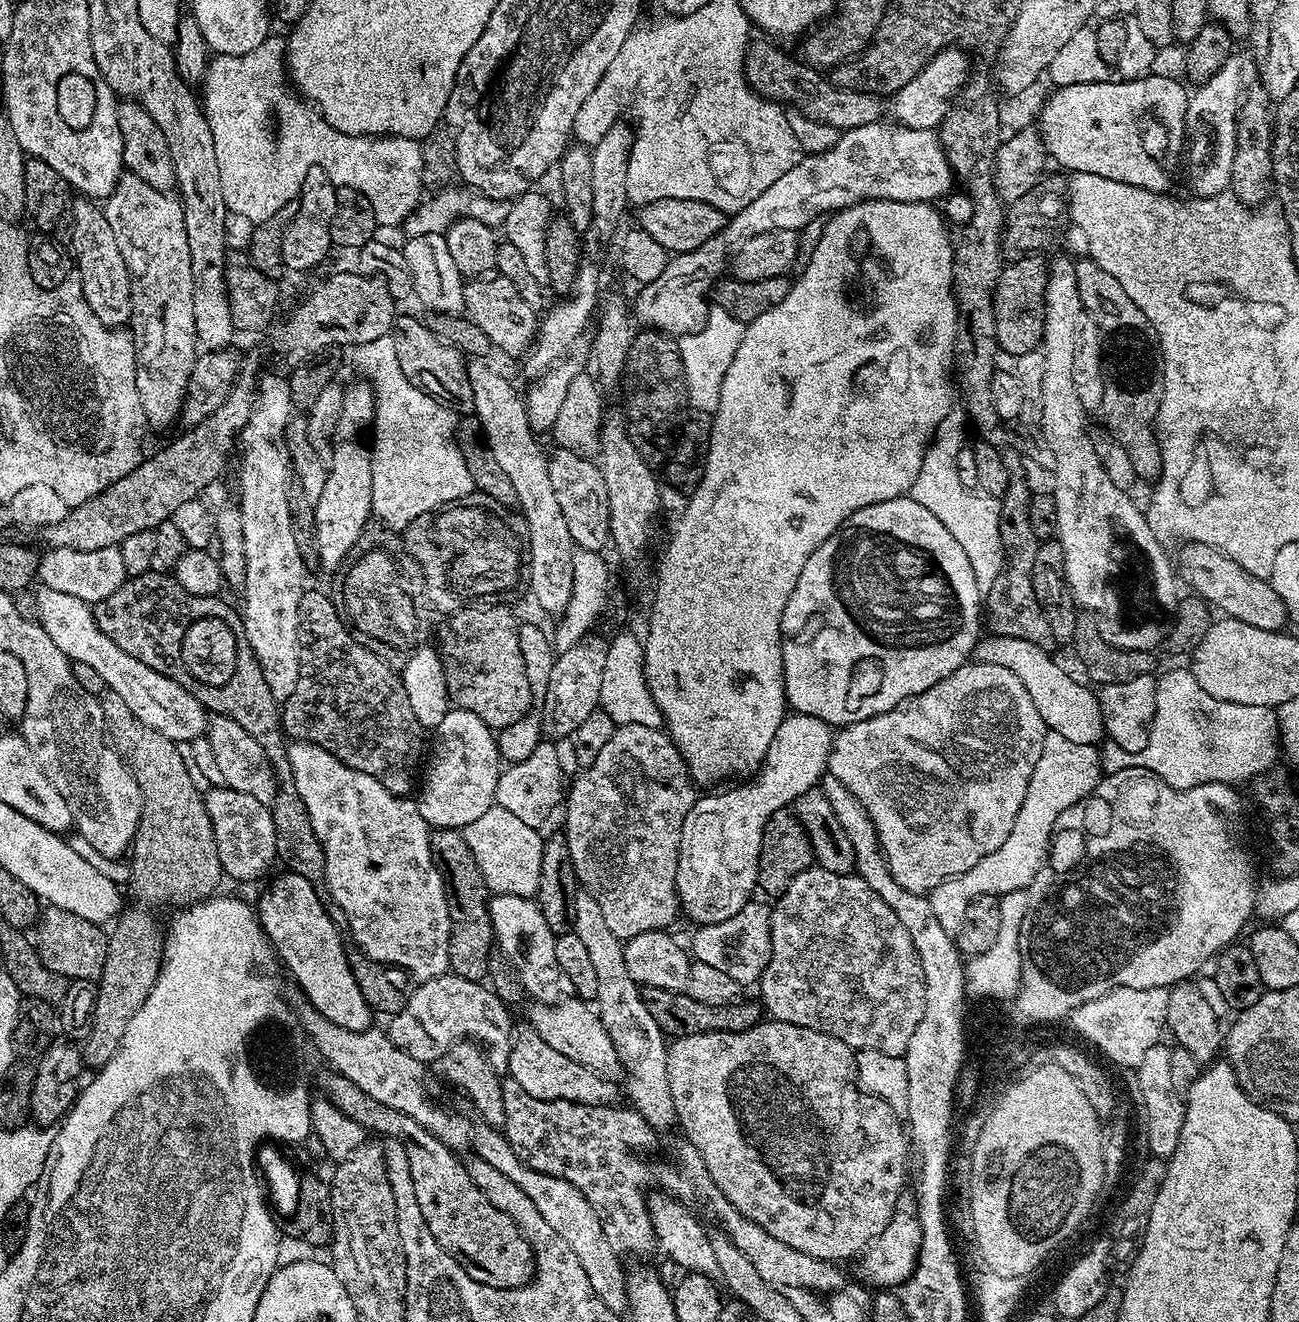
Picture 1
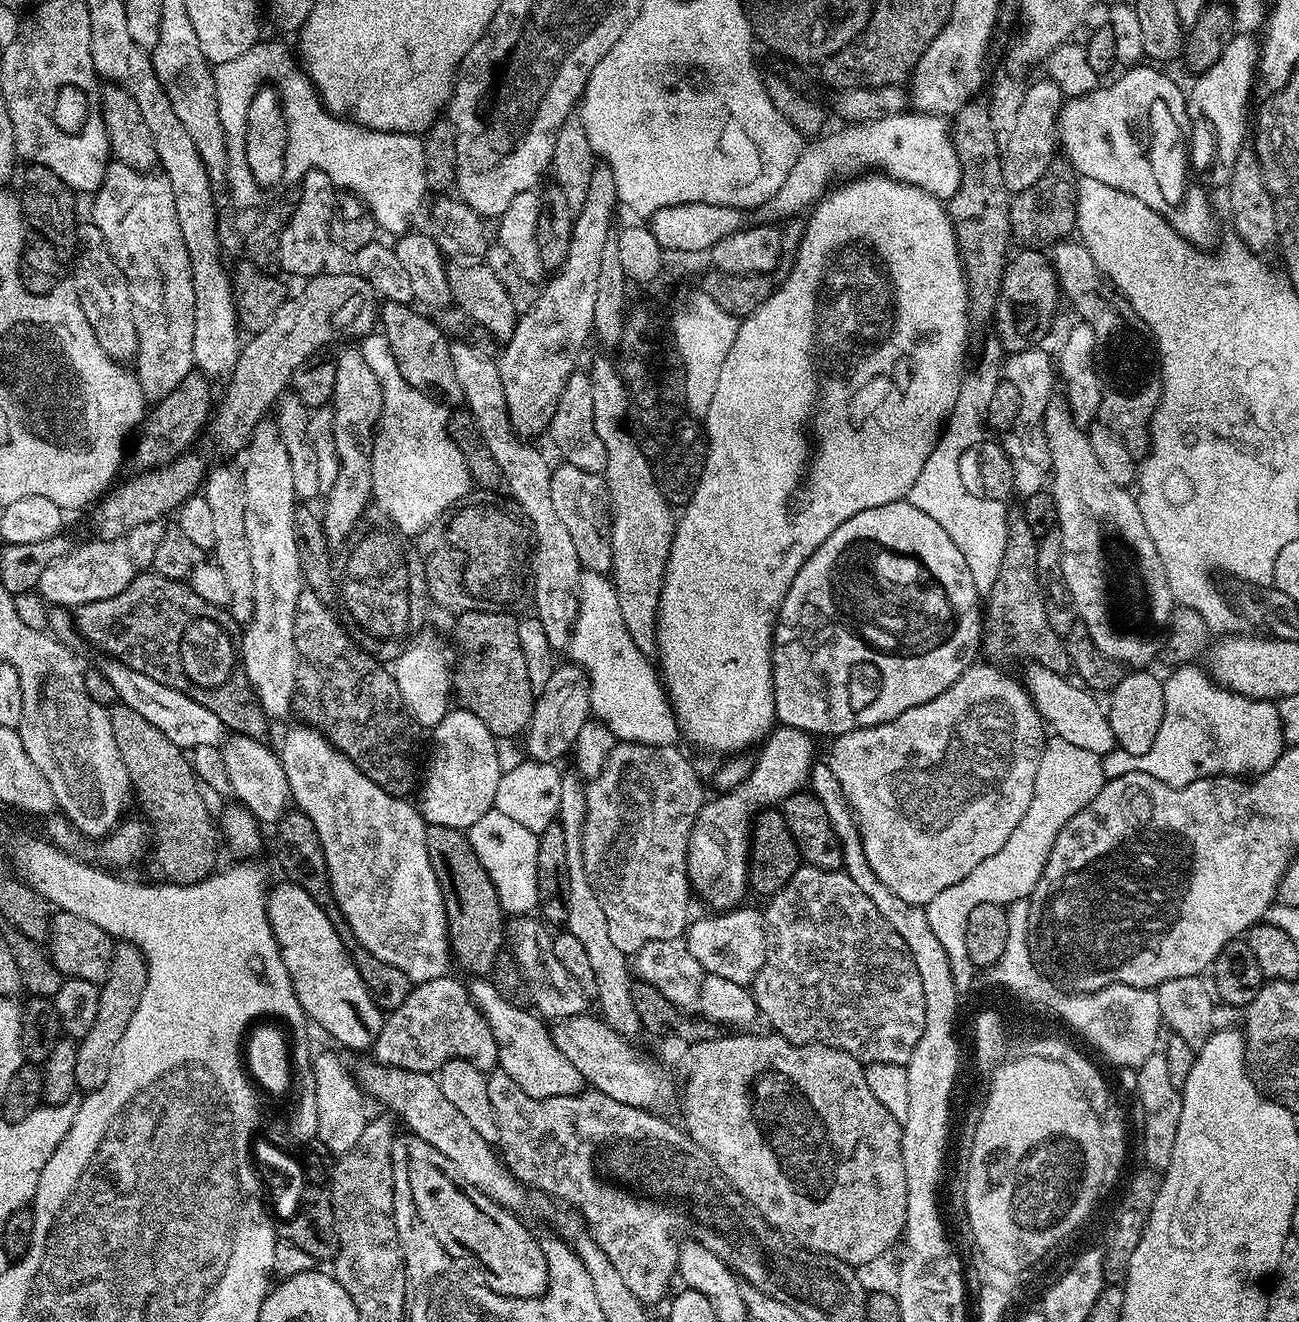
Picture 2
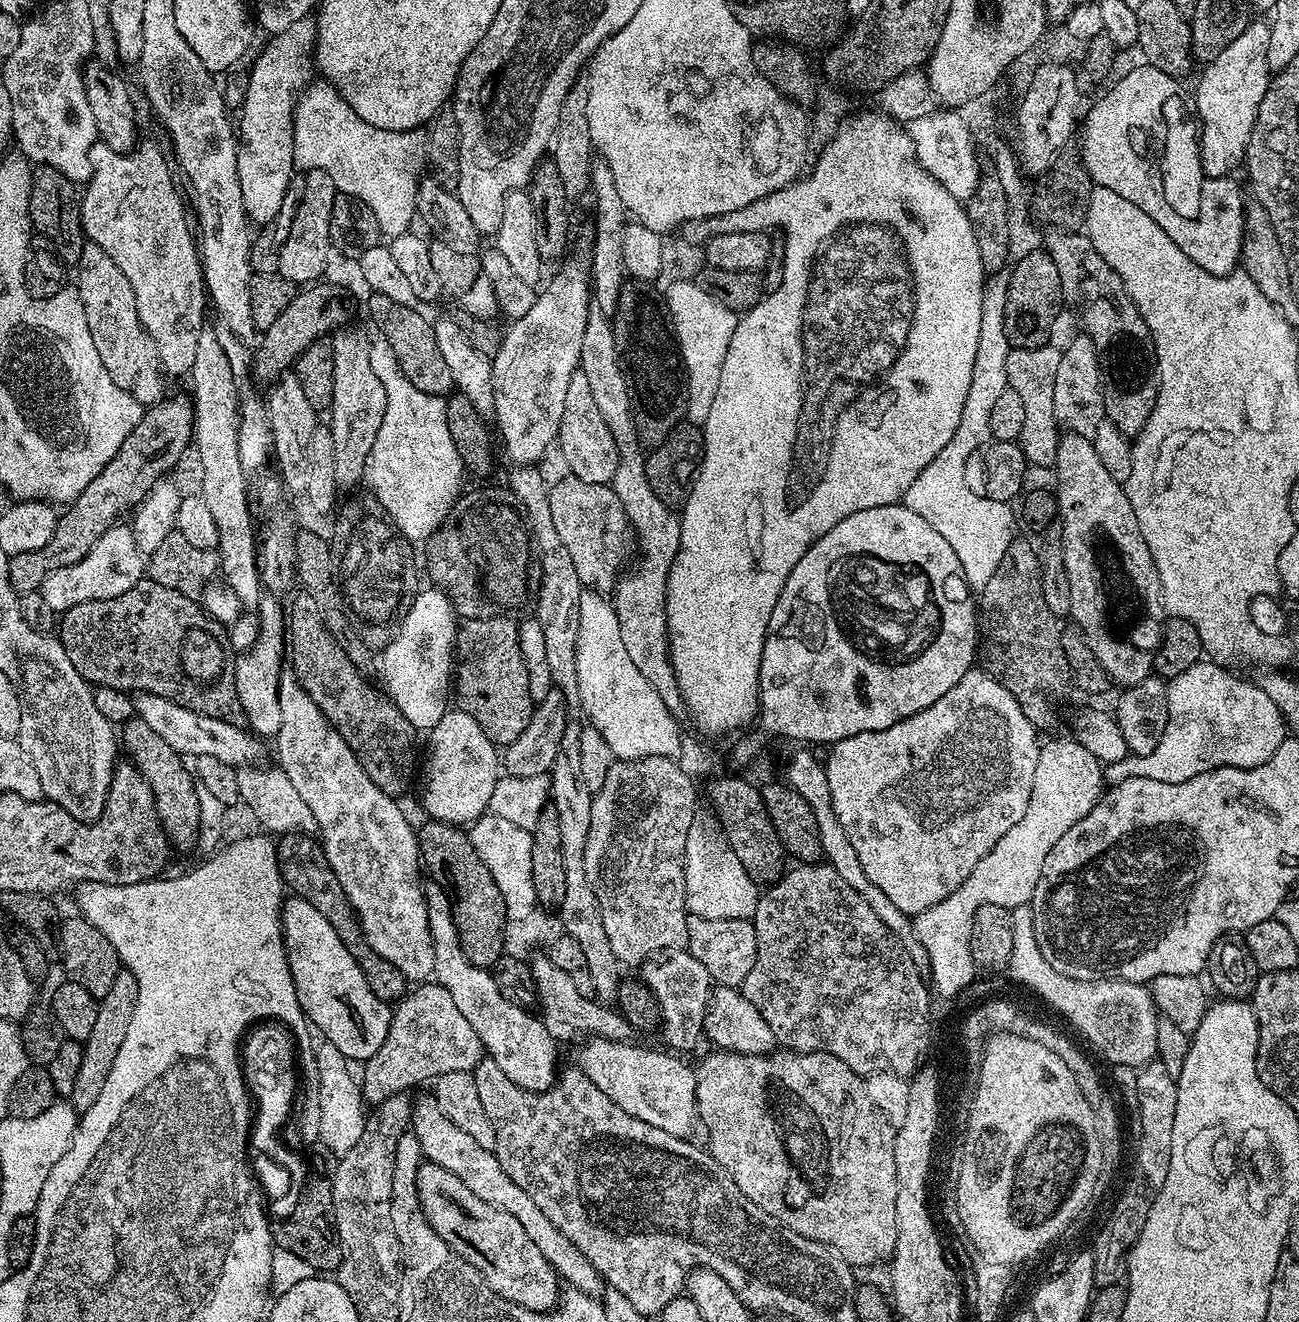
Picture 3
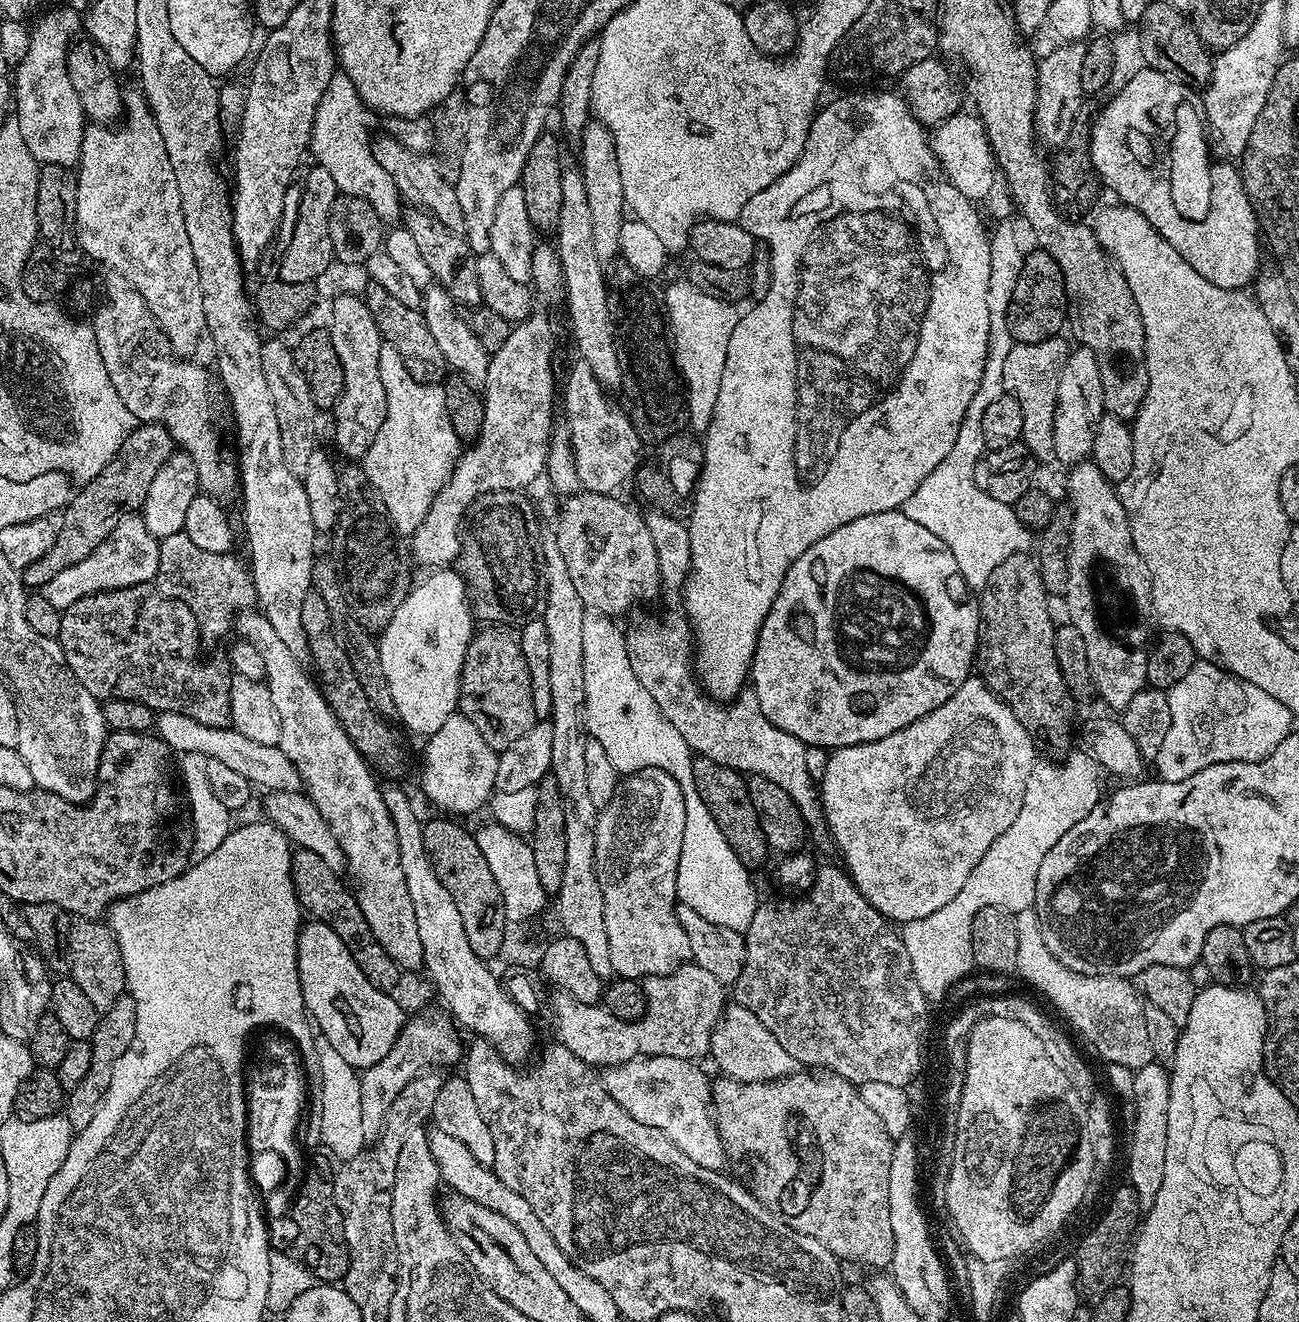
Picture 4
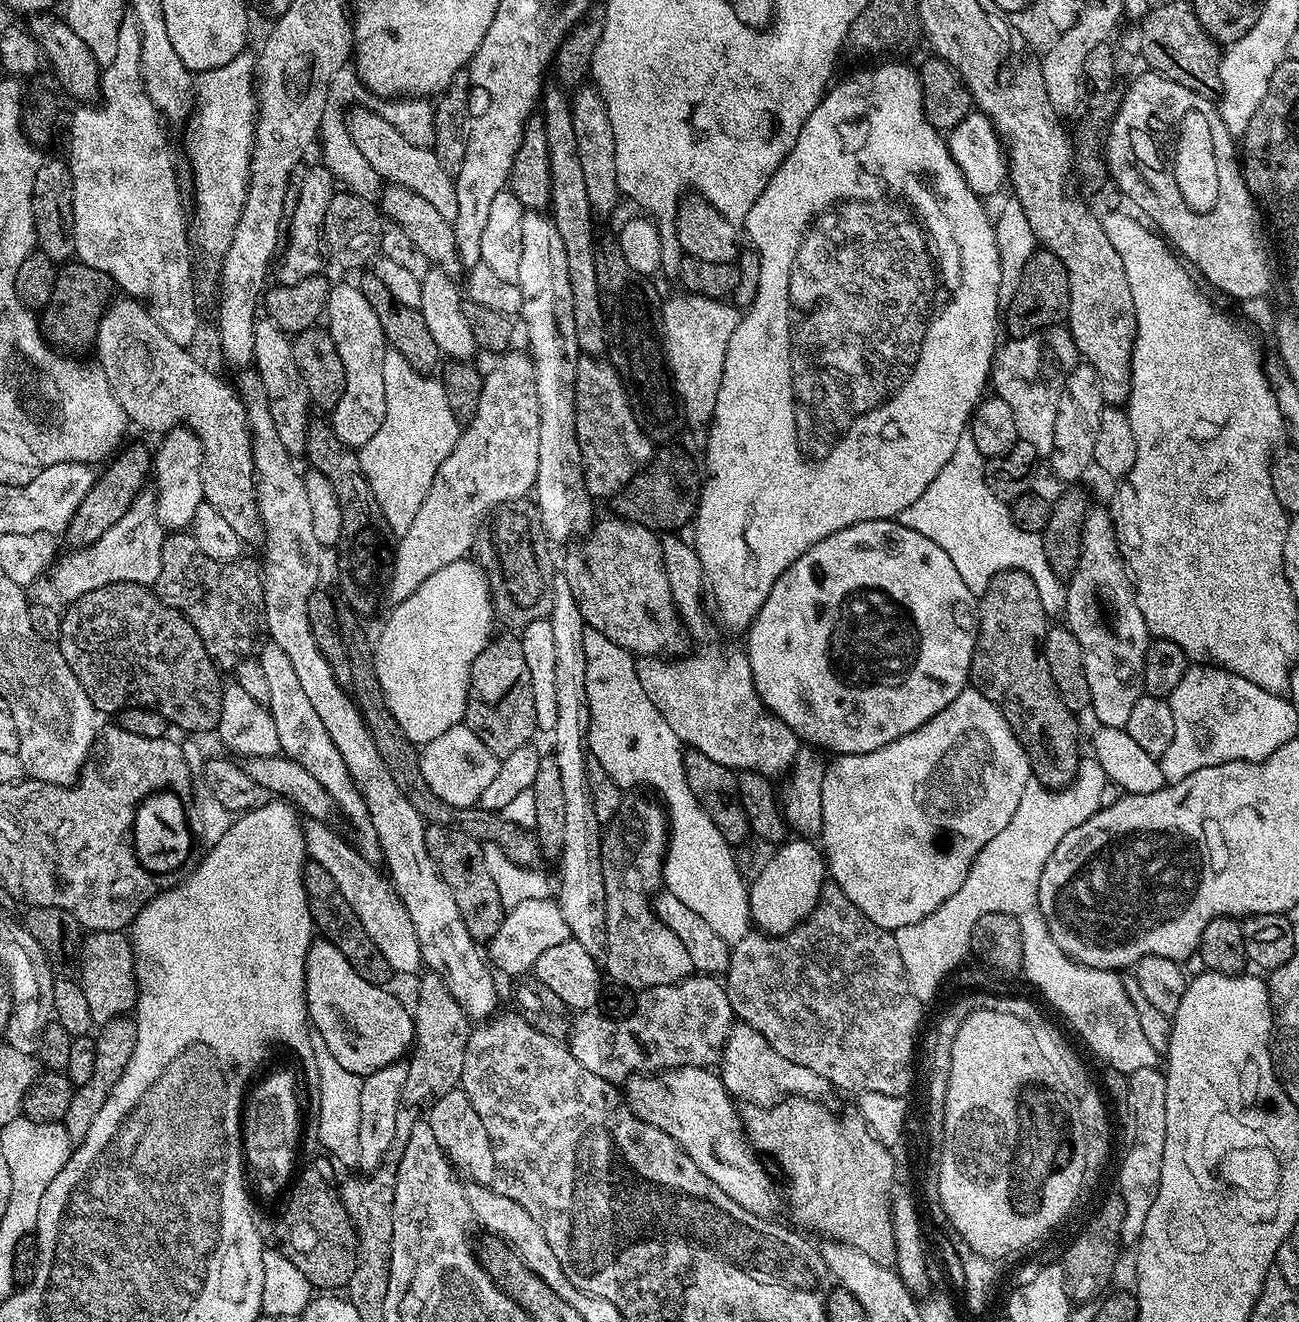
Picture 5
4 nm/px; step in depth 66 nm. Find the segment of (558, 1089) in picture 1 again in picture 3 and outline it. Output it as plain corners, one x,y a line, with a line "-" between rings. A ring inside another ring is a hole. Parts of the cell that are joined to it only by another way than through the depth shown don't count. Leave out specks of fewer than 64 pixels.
429,883
424,889
424,896
427,898
431,941
434,942
435,981
450,992
454,1006
465,1015
466,1022
478,1034
485,1053
497,1063
499,1070
510,1082
528,1092
545,1092
552,1088
558,1079
558,1041
551,1036
535,1013
505,998
498,990
497,982
489,969
476,967
466,958
461,942
458,941
458,930
454,926
448,893
440,885

